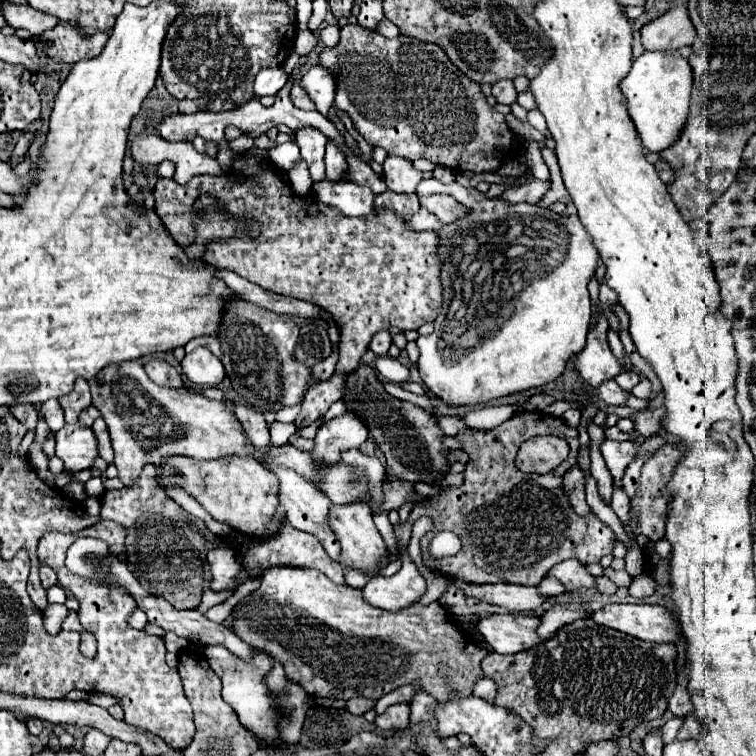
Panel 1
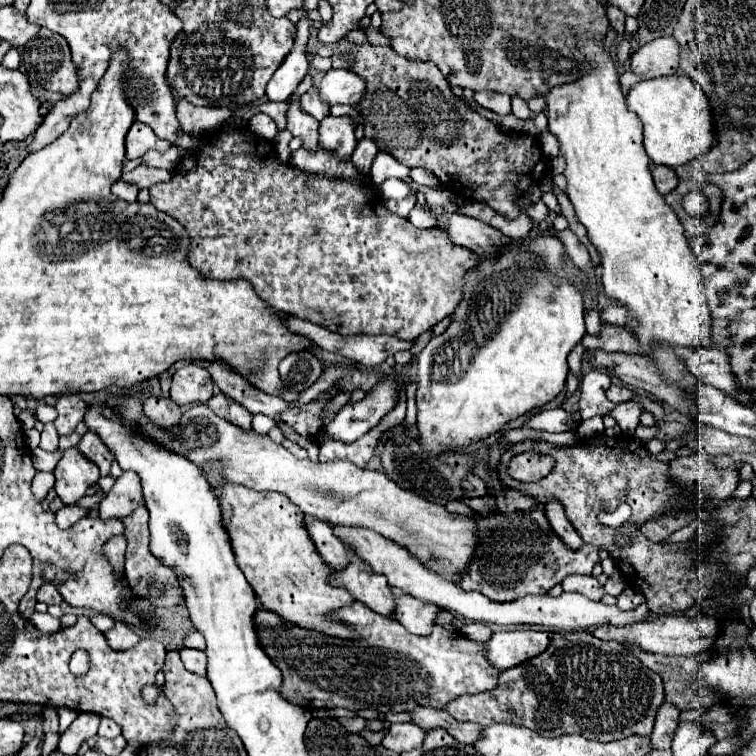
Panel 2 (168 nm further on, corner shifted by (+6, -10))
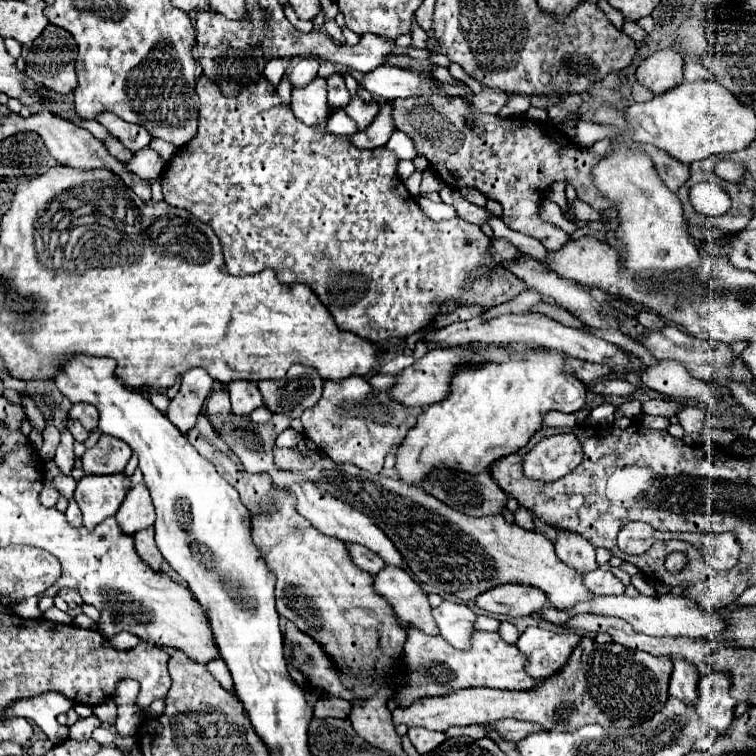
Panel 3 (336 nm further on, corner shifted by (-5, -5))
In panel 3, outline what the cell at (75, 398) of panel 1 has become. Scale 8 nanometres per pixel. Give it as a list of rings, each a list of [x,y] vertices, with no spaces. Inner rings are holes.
[[[87,402],[73,404],[71,410],[69,410],[69,418],[81,422],[81,426],[83,426],[85,430],[89,430],[89,432],[97,428],[97,410],[95,410],[95,406],[91,406],[91,404],[87,404]]]

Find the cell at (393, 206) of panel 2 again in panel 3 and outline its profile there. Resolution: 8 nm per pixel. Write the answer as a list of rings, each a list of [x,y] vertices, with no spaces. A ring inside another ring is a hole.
[[[425,170],[423,180],[421,180],[421,192],[419,196],[427,196],[429,192],[439,192],[445,186],[445,182],[435,174],[435,170]]]

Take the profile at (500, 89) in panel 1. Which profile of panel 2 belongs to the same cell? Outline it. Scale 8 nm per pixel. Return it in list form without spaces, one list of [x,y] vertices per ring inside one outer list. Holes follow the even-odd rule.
[[[474,93],[474,99],[478,101],[478,105],[482,105],[484,109],[490,109],[498,115],[506,115],[510,113],[510,97],[508,95],[500,95],[500,93]]]

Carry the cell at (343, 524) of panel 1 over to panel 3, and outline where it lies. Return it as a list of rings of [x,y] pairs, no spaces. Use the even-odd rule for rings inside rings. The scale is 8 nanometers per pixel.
[[[385,566],[379,570],[379,574],[373,576],[373,588],[391,604],[399,622],[413,624],[425,634],[439,634],[437,624],[431,616],[427,594],[403,568],[395,570],[391,566]]]

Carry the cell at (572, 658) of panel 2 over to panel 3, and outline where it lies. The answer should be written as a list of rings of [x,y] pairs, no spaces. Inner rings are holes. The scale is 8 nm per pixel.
[[[583,636],[567,664],[531,690],[509,692],[495,688],[467,688],[441,698],[423,698],[409,708],[397,708],[393,712],[393,724],[425,726],[429,730],[445,732],[449,726],[487,724],[501,718],[515,718],[535,722],[543,730],[555,732],[573,732],[585,724],[631,728],[643,724],[665,706],[669,698],[667,686],[671,670],[673,664],[669,658],[627,650],[615,642],[599,644],[593,638]]]

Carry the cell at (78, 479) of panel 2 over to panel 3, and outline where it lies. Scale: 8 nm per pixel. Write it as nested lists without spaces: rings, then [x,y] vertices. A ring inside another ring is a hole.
[[[85,474],[75,488],[75,502],[83,512],[83,526],[93,530],[103,518],[113,516],[121,506],[131,482],[125,474]]]

